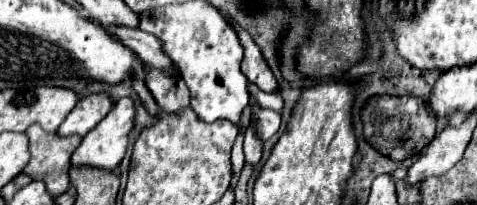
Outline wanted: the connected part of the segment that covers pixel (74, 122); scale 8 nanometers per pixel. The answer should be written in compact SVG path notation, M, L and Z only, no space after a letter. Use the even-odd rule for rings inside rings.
M90 95L80 99L72 109L72 113L68 113L64 123L60 125L58 129L60 137L68 137L68 135L84 137L96 123L104 119L110 107L112 107L112 101L108 95Z

